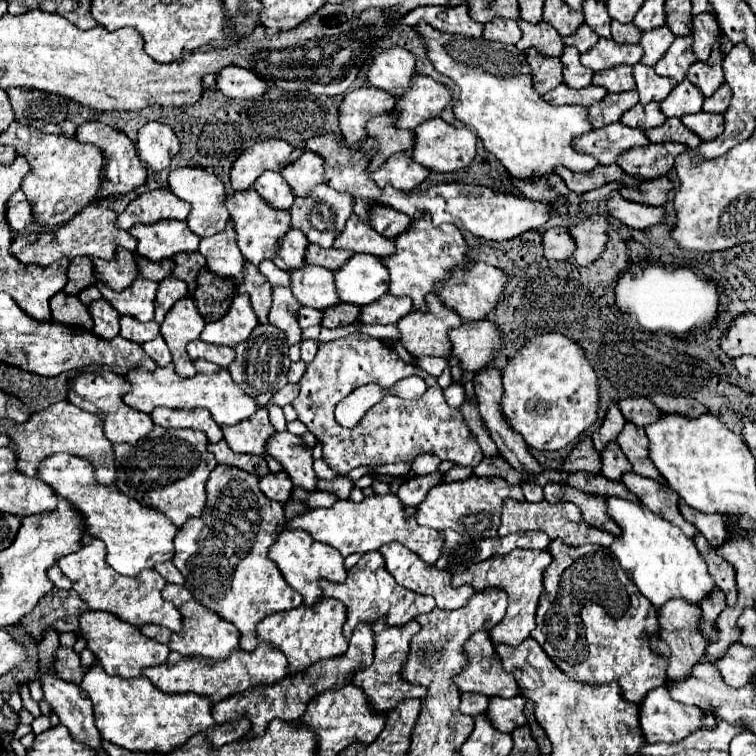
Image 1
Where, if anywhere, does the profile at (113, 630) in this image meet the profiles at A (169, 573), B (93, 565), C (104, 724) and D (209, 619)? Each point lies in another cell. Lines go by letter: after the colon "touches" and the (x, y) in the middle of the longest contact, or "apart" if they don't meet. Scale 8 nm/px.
A: apart
B: touches (116, 616)
C: touches (115, 675)
D: touches (152, 639)

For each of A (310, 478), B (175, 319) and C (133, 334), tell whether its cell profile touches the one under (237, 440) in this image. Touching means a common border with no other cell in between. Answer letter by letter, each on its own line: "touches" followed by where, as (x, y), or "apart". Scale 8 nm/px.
A: touches (267, 442)
B: apart
C: apart

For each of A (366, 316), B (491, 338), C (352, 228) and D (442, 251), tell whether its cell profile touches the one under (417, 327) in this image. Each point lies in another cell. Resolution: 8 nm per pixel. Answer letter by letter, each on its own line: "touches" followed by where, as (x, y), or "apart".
A: touches (403, 316)
B: touches (447, 336)
C: apart
D: touches (425, 303)

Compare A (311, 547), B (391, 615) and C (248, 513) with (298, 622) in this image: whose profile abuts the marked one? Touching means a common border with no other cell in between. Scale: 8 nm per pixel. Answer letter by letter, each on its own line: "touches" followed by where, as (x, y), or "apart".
A: touches (315, 604)
B: touches (344, 615)
C: touches (270, 615)

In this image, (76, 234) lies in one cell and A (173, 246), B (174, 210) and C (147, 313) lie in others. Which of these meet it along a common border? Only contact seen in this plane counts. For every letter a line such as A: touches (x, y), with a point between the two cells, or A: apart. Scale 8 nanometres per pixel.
A: touches (134, 238)
B: touches (119, 227)
C: apart

